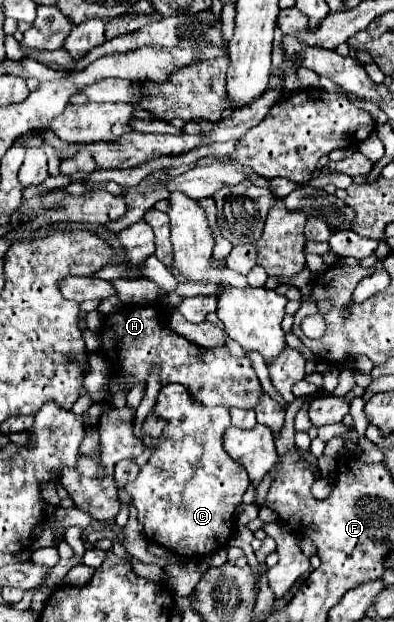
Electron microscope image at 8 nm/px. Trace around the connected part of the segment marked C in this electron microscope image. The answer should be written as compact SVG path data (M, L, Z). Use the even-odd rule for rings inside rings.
M169 384L161 388L153 412L167 420L167 426L163 428L161 438L143 436L143 444L151 446L153 454L141 468L141 474L129 482L125 490L133 496L137 520L143 524L145 536L151 540L151 544L159 544L171 552L177 552L179 556L209 556L229 544L229 538L235 532L235 506L241 504L241 498L249 488L249 476L243 466L229 458L229 454L223 450L223 434L227 426L231 426L229 410L223 406L207 408L195 402L183 386Z

